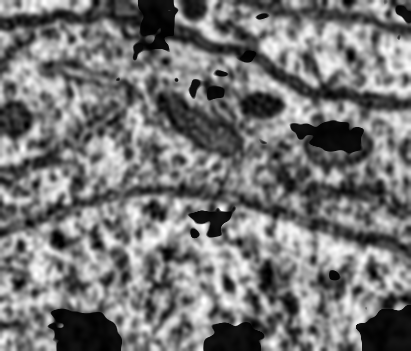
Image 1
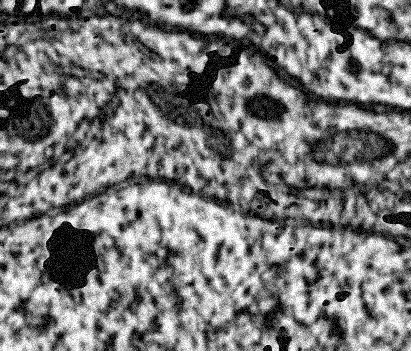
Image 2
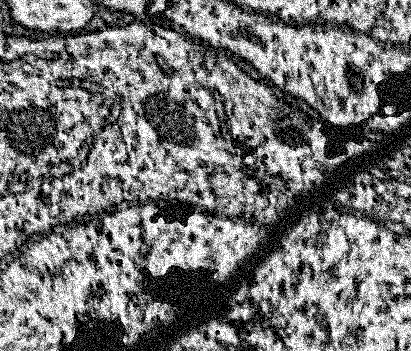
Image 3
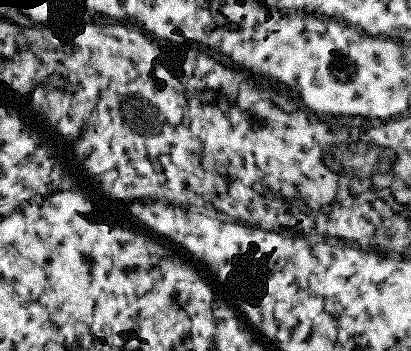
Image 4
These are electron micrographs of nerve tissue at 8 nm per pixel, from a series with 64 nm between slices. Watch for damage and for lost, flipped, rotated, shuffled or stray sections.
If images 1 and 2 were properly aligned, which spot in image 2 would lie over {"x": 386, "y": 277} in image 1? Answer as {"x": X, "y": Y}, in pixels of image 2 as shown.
{"x": 383, "y": 269}

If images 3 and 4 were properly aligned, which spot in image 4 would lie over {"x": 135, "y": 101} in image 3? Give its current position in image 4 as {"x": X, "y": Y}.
{"x": 112, "y": 106}

